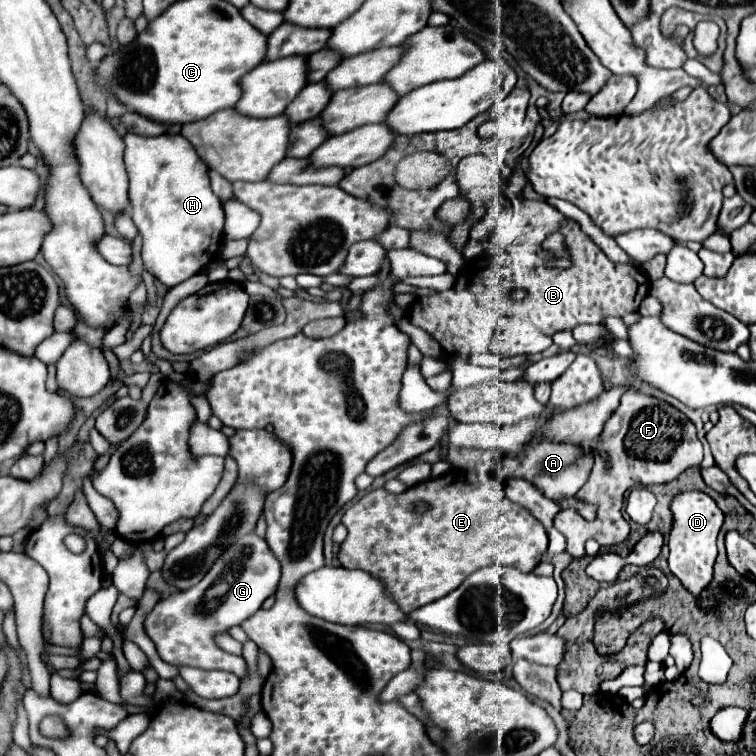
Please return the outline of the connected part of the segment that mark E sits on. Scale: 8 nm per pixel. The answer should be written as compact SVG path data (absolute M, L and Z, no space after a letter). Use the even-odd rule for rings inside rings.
M450 469L448 473L426 479L400 495L392 495L384 489L370 491L344 513L342 523L348 529L348 537L338 551L342 567L362 569L374 577L380 577L404 613L444 597L456 589L456 585L460 585L470 573L492 563L512 565L522 569L522 573L530 573L540 563L548 547L546 529L526 509L508 501L500 475L478 475L466 473L464 469ZM416 501L426 501L430 509L422 515L414 513L412 503Z

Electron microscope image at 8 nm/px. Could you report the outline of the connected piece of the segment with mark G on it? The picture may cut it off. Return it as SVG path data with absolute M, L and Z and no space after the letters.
M256 533L242 535L232 545L228 545L228 549L224 549L224 553L216 559L212 569L204 575L204 579L196 587L159 600L156 607L146 617L144 629L150 635L150 639L156 643L160 657L176 667L178 665L196 665L200 669L224 669L234 675L248 675L248 665L246 665L244 657L230 655L230 653L222 651L220 647L216 647L214 633L222 633L232 625L240 625L248 615L256 613L262 607L262 603L270 595L276 593L278 581L280 581L280 563L276 561L274 553L268 549L268 543L262 537L258 537Z

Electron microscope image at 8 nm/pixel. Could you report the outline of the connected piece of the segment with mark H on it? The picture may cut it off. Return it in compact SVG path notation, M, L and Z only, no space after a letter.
M128 133L124 143L124 163L130 177L130 213L144 241L144 269L166 287L176 287L214 261L216 233L224 227L222 203L210 189L206 163L182 135L136 137Z

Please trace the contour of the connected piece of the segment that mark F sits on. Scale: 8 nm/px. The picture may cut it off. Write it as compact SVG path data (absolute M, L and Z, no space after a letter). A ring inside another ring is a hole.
M634 391L622 395L618 409L604 423L598 451L608 455L608 467L606 461L598 455L590 479L576 493L576 499L580 499L582 503L590 501L596 505L596 519L588 521L576 509L562 509L554 517L554 527L568 539L566 553L572 555L572 559L582 559L586 555L584 546L588 539L596 539L600 541L600 545L614 545L626 539L630 527L624 521L620 509L624 493L632 489L632 483L634 485L668 483L688 467L700 467L702 463L702 443L696 437L694 425L668 403ZM660 449L666 449L666 453L660 455Z

